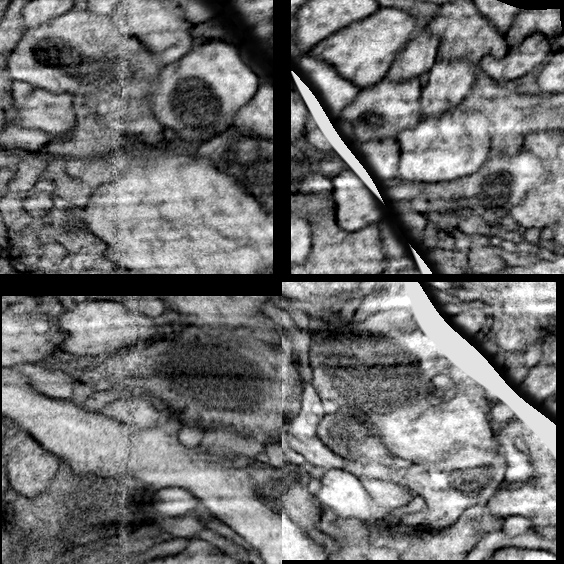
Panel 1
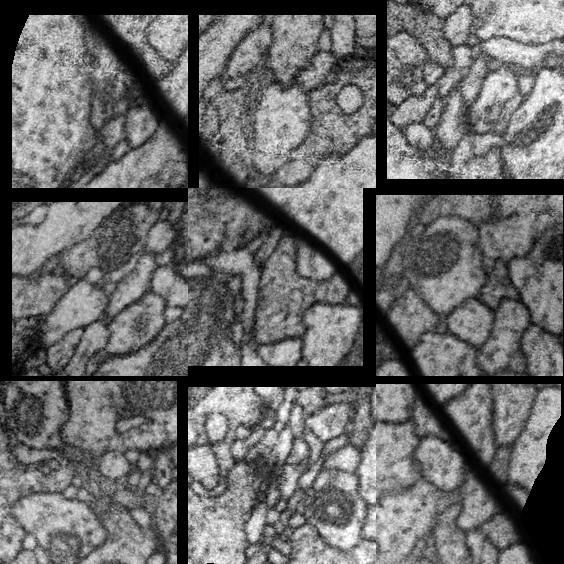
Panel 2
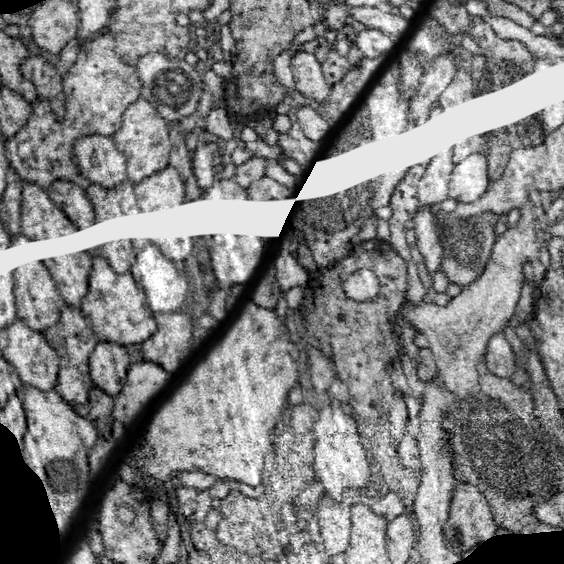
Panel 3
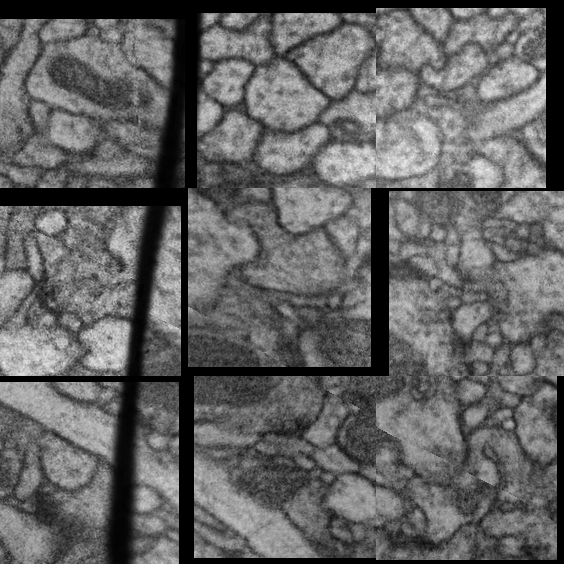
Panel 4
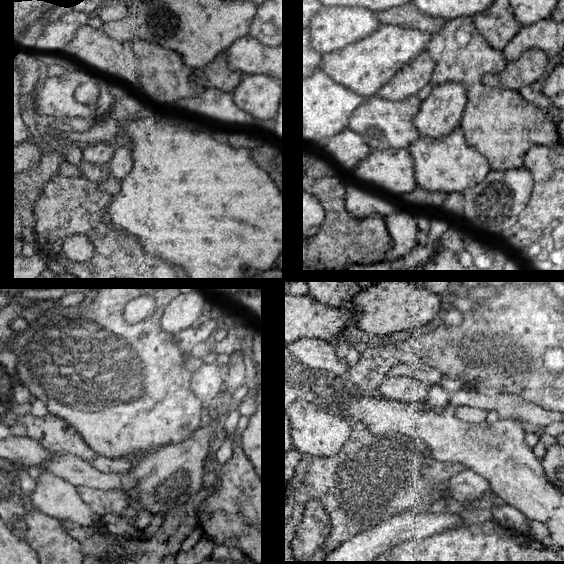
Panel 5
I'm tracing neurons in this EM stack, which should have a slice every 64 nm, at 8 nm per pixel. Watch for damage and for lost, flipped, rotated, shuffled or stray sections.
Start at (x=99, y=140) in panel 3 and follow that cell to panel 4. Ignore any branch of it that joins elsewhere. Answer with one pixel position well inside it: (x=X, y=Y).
(x=392, y=90)

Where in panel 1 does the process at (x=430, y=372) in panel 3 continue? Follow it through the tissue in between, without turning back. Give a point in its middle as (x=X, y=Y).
(x=193, y=437)

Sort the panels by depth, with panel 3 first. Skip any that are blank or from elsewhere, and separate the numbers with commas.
3, 5, 2, 1, 4

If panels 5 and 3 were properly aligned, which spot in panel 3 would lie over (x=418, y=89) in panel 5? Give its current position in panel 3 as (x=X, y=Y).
(x=78, y=189)

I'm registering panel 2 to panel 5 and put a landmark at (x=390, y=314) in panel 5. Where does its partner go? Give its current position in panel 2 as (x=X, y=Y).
(x=272, y=124)

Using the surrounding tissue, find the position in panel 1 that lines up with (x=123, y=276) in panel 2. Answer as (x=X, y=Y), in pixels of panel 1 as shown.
(x=309, y=461)

